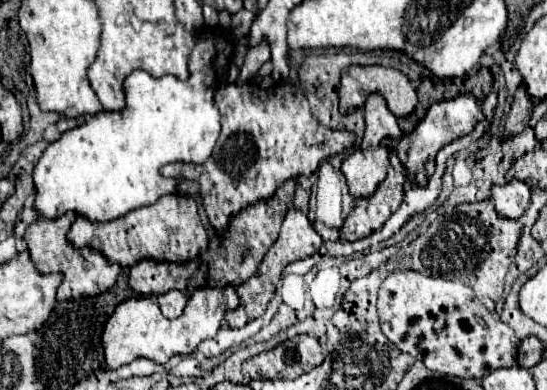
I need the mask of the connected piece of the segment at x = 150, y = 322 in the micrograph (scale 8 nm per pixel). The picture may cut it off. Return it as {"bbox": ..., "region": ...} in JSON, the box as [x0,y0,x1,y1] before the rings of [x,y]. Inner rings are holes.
{"bbox":[102,285,240,369],"region":[[[230,285],[224,289],[206,287],[194,291],[184,307],[184,313],[178,319],[166,319],[160,313],[156,297],[128,299],[116,307],[116,311],[104,325],[102,349],[104,349],[106,369],[118,369],[140,357],[164,365],[172,355],[190,355],[202,341],[212,339],[216,335],[216,331],[224,321],[224,313],[236,309],[238,305],[240,299],[236,295],[236,289]]]}

